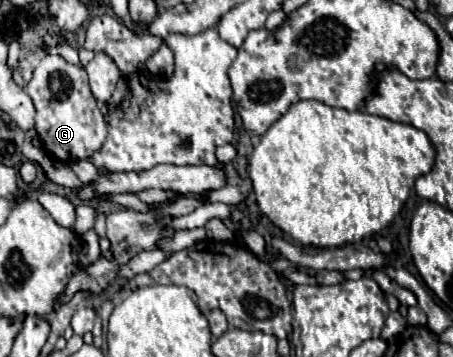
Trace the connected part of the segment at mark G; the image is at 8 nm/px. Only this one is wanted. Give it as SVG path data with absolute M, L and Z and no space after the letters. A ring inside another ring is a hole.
M46 54L36 66L32 80L26 84L26 92L36 106L36 132L40 134L44 150L52 158L64 164L72 164L90 158L104 146L108 124L90 92L84 68L68 64L58 54ZM54 78L60 82L60 92L66 96L54 96Z

